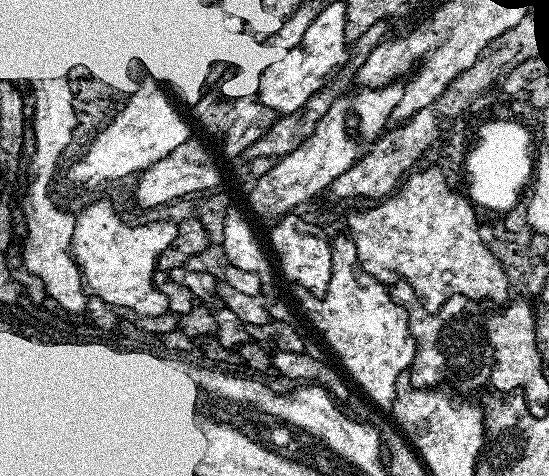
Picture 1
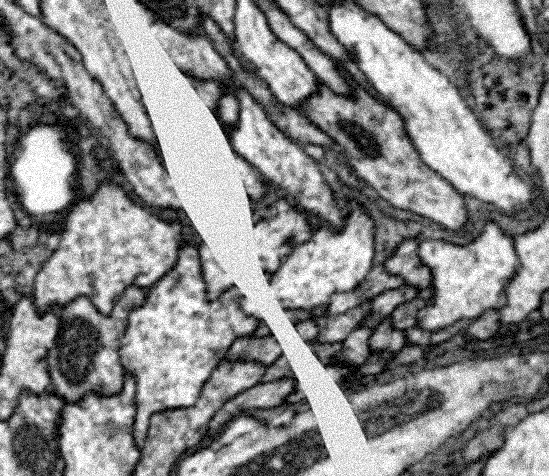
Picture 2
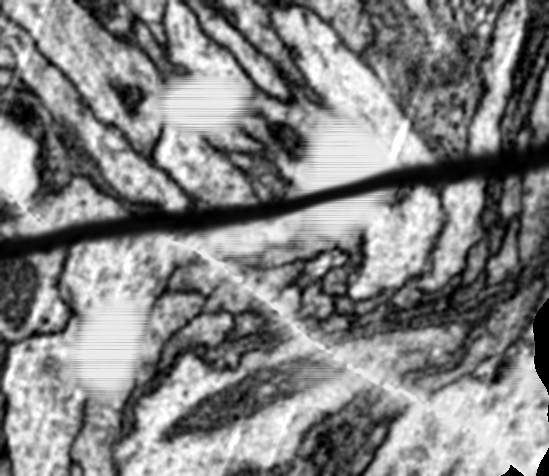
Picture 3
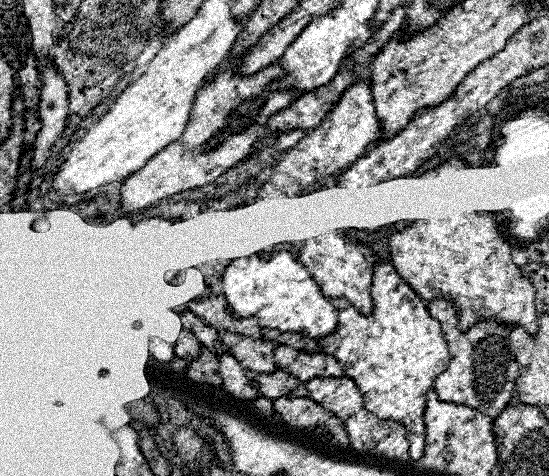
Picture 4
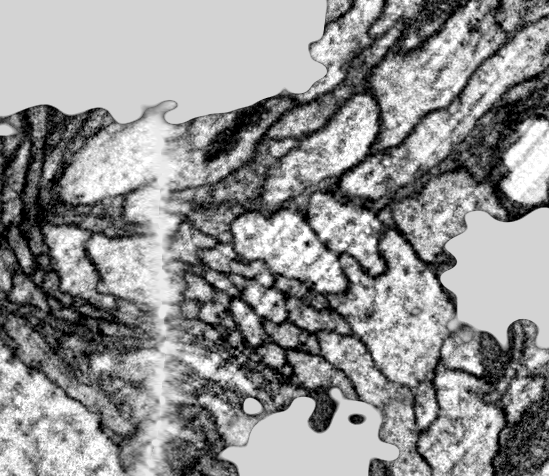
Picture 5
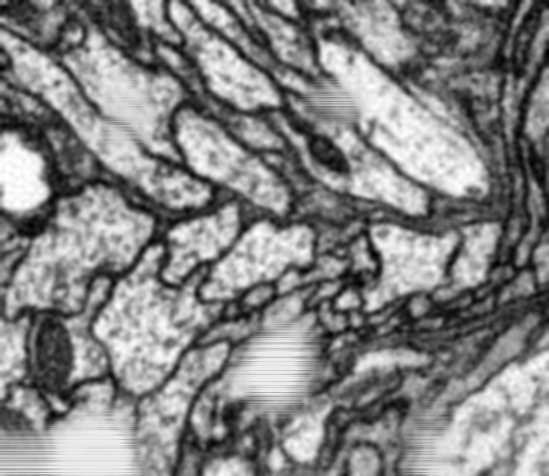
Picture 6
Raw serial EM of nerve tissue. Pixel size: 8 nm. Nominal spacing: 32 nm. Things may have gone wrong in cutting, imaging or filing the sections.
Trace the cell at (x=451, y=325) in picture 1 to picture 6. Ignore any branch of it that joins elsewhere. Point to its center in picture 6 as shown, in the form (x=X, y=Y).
(x=61, y=353)

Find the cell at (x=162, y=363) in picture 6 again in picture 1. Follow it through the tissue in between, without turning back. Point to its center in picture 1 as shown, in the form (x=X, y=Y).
(x=358, y=340)

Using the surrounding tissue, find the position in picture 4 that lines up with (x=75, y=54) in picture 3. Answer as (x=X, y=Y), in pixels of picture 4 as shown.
(x=468, y=46)

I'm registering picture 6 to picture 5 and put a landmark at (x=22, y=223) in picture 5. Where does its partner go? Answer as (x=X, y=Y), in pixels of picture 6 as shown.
(x=525, y=215)

